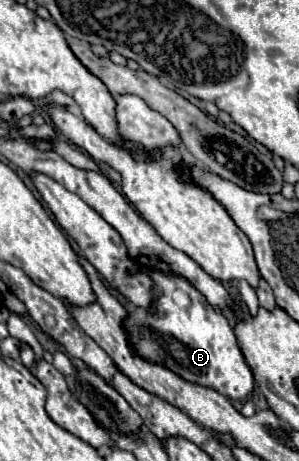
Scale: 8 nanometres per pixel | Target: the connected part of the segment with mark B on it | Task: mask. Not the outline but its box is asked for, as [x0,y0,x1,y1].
[122,266,254,400]

